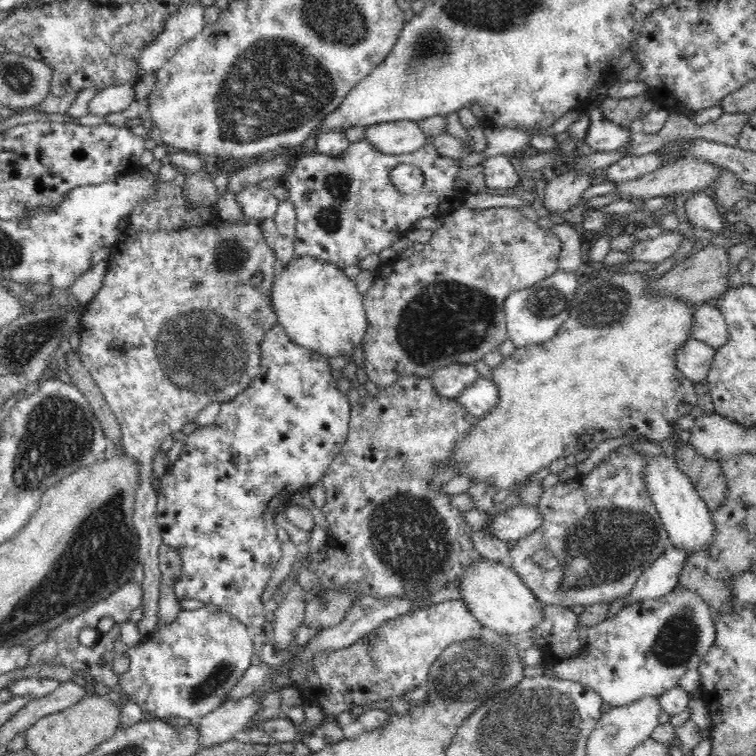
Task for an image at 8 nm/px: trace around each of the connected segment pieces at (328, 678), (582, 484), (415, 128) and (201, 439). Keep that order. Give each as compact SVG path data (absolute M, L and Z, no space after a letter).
M461 598L458 600L445 600L435 605L430 604L430 606L424 608L414 609L408 614L384 622L382 626L372 632L372 642L370 644L357 641L346 648L322 652L316 658L312 658L310 662L288 664L288 675L293 682L301 679L307 680L300 686L299 692L302 700L318 702L318 705L324 711L324 715L326 715L326 722L322 726L318 726L312 734L327 739L330 744L338 743L344 739L342 729L335 721L339 714L346 712L346 710L352 710L356 706L388 700L388 698L404 698L404 694L408 694L414 688L424 685L432 664L440 658L440 654L450 644L480 638L480 636L484 636L484 633L485 628L470 613L466 603Z
M626 445L616 448L605 459L588 474L578 475L575 479L569 481L561 480L555 485L546 488L541 494L537 506L540 515L542 515L542 526L538 526L532 534L526 535L526 538L521 538L517 542L517 545L508 553L508 559L511 561L512 569L530 587L530 590L532 590L543 607L556 605L571 608L577 605L586 608L594 603L612 603L616 598L622 598L624 594L630 593L640 574L662 555L670 545L668 533L662 524L657 508L654 506L654 501L652 501L650 493L648 493L646 481L644 481L647 470L646 455L634 449L632 445Z
M404 120L370 126L366 128L364 138L384 154L399 155L421 149L427 136L420 129L419 122Z
M275 325L270 331L266 332L266 335L263 337L261 343L261 372L259 376L250 383L250 386L247 387L247 390L244 390L241 394L238 394L232 401L222 403L220 408L220 413L217 416L217 419L211 424L203 427L198 427L193 433L190 433L185 437L185 447L180 455L180 457L176 460L176 462L169 463L167 466L166 473L164 475L163 481L161 483L162 490L157 494L157 505L156 505L156 520L157 525L163 538L163 543L167 544L170 548L174 548L179 552L179 555L182 557L182 572L180 572L180 576L177 578L177 583L173 586L174 592L177 594L178 600L186 600L186 598L196 598L201 600L206 605L216 606L219 610L225 611L227 614L230 614L233 618L238 619L242 624L245 624L250 628L251 631L261 631L263 628L262 624L264 624L264 620L266 620L266 607L262 603L262 594L264 594L264 590L266 590L266 586L268 586L268 582L270 582L270 578L272 576L272 572L275 569L275 564L279 561L281 557L281 542L278 540L276 536L277 525L275 523L275 517L277 514L285 511L288 501L296 492L301 491L303 487L308 487L322 480L326 474L326 470L330 468L330 464L334 462L334 458L340 454L342 445L346 440L346 437L349 435L349 422L352 412L352 404L348 401L346 395L342 394L340 390L338 390L338 384L336 383L338 379L338 374L330 368L328 360L325 357L318 355L318 353L314 351L310 351L302 346L298 346L295 344L289 337L285 329L280 325Z

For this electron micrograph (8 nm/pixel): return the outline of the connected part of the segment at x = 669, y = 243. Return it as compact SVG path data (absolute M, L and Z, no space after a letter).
M665 231L653 239L641 240L628 249L629 262L657 262L661 263L670 258L684 239L682 231Z

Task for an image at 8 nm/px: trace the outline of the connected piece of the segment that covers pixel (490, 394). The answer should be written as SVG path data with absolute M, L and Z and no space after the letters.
M479 377L474 384L468 387L456 400L475 417L484 418L499 404L498 388L491 380Z

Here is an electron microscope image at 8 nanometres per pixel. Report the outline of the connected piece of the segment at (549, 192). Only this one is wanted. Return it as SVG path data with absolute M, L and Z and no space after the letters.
M570 169L554 175L553 179L547 181L541 205L551 214L558 216L578 205L583 192L592 186L591 180L591 174L578 174Z

